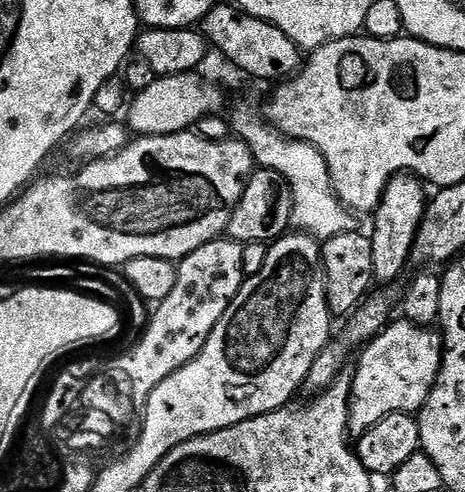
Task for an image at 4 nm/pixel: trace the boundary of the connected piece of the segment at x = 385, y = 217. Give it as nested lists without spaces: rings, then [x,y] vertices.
[[[400,173],[393,177],[380,205],[374,210],[376,217],[376,230],[370,233],[372,238],[372,250],[374,251],[373,278],[380,281],[396,281],[404,273],[404,268],[409,268],[412,244],[418,235],[419,227],[423,223],[425,209],[430,197],[424,194],[426,185],[421,178],[408,173]]]

